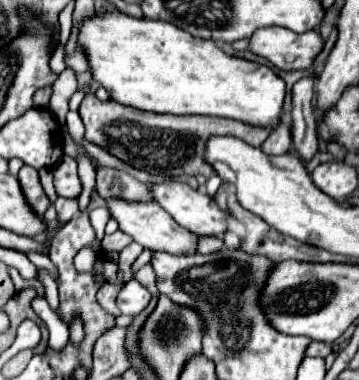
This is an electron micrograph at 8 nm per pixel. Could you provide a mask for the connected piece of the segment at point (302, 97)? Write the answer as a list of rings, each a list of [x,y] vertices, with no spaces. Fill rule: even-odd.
[[[304,77],[292,87],[294,111],[292,111],[292,145],[302,161],[310,161],[318,153],[316,119],[312,113],[314,77]]]

